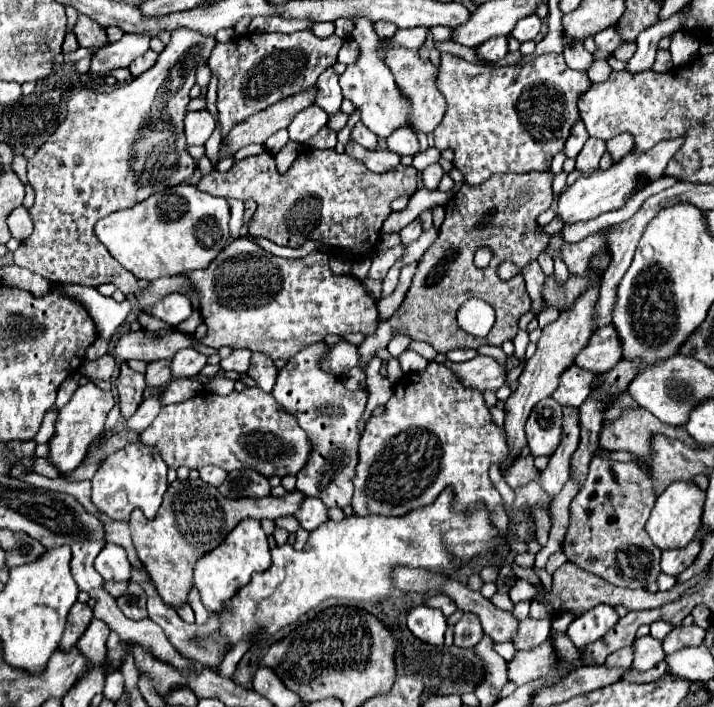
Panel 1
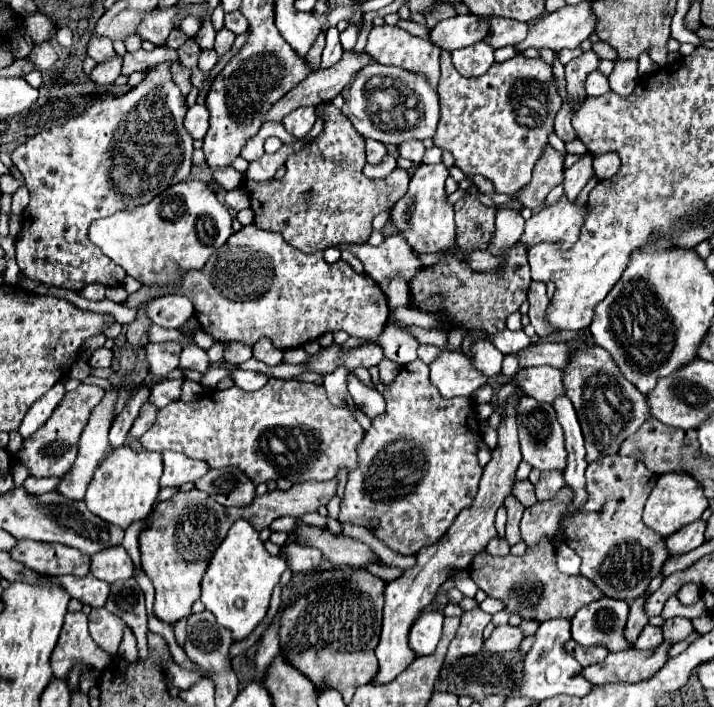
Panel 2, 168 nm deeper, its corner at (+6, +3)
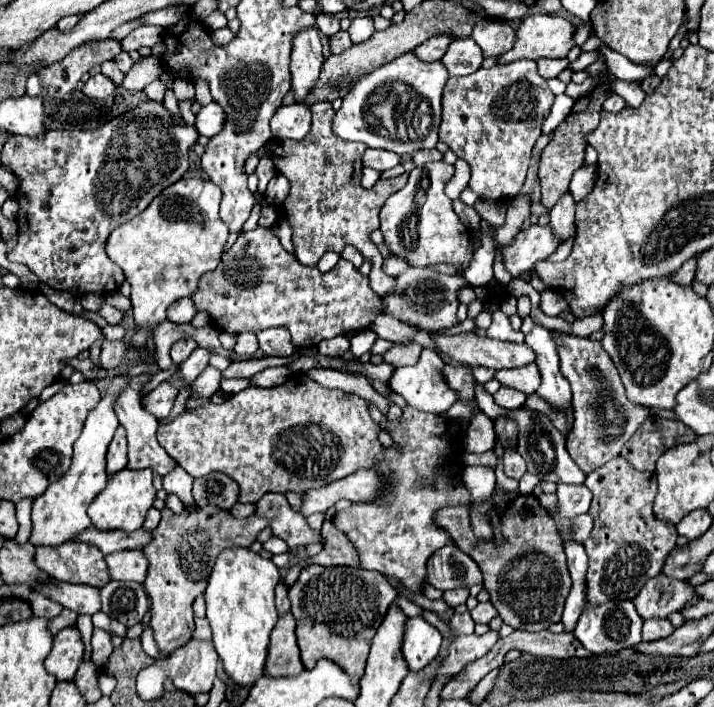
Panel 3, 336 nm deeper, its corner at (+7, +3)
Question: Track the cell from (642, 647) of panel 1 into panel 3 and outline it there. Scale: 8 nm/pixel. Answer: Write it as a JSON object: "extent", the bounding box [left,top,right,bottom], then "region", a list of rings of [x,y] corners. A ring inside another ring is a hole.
{"extent":[643,619,675,641],"region":[[[649,619],[643,623],[643,641],[665,639],[675,631],[669,619]]]}

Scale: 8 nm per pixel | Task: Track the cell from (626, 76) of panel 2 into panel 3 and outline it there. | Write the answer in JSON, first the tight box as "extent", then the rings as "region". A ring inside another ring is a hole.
{"extent":[603,93,625,113],"region":[[[611,93],[609,99],[603,103],[603,109],[605,109],[605,111],[611,111],[611,113],[621,111],[623,107],[625,107],[625,99],[623,99],[621,95],[617,95],[617,93]]]}

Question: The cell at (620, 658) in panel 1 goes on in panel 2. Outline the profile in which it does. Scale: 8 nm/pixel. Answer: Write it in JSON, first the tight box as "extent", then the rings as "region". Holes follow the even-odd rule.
{"extent":[626,595,650,643],"region":[[[642,595],[630,603],[630,615],[628,615],[628,627],[626,627],[626,635],[628,635],[630,643],[636,641],[636,637],[644,629],[644,625],[648,625],[648,621],[650,621],[648,613],[644,611],[646,599],[648,599],[648,595]]]}

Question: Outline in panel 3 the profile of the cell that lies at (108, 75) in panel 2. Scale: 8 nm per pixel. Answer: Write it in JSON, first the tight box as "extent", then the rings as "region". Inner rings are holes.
{"extent":[83,75,115,99],"region":[[[93,75],[89,77],[89,81],[83,85],[83,93],[91,99],[105,99],[115,91],[115,83],[111,83],[111,79],[107,79],[107,75]]]}

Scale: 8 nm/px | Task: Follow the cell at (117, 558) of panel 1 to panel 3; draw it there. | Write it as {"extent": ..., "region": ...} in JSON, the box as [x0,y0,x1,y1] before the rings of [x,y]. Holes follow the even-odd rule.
{"extent":[105,549,147,583],"region":[[[131,549],[131,551],[117,551],[105,557],[109,577],[115,581],[137,581],[143,583],[147,575],[147,559],[143,557],[143,551]]]}

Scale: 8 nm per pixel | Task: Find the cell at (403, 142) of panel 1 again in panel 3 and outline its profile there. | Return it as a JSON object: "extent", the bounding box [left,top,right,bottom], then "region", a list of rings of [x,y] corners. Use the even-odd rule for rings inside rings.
{"extent":[411,149,443,167],"region":[[[419,149],[419,151],[415,151],[411,157],[413,157],[413,163],[415,163],[417,167],[423,167],[423,165],[429,163],[429,161],[441,161],[441,159],[443,159],[443,155],[441,155],[437,149]]]}

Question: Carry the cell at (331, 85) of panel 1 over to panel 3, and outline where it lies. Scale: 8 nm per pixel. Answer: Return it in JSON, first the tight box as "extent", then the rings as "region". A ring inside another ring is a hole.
{"extent":[317,7,339,37],"region":[[[317,7],[317,29],[323,33],[323,35],[327,35],[327,37],[333,37],[333,35],[337,35],[339,33],[339,19],[329,19],[329,15],[327,17],[323,17],[323,13],[321,13],[321,9]]]}

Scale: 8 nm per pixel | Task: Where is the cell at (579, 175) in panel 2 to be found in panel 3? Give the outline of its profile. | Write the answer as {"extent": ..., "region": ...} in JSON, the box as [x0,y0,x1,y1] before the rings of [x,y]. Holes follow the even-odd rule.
{"extent":[549,193,575,241],"region":[[[563,193],[559,203],[549,211],[551,215],[551,227],[553,227],[553,233],[559,235],[563,241],[569,239],[573,235],[573,229],[575,229],[575,201],[571,197],[571,193]]]}

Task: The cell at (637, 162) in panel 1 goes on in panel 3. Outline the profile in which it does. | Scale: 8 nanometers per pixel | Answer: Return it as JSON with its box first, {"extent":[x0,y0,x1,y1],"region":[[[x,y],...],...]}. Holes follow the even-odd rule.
{"extent":[503,225,561,277],"region":[[[531,225],[529,231],[521,231],[513,245],[503,249],[503,261],[513,277],[531,271],[535,261],[547,259],[561,245],[561,239],[551,231],[551,227]]]}

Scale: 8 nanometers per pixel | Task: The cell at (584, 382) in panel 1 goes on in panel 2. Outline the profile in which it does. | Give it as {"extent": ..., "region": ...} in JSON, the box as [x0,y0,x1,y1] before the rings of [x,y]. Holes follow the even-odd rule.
{"extent":[512,367,564,403],"region":[[[526,367],[518,369],[512,377],[512,383],[524,391],[524,395],[552,403],[556,395],[564,395],[564,383],[562,383],[562,371],[556,367]]]}

